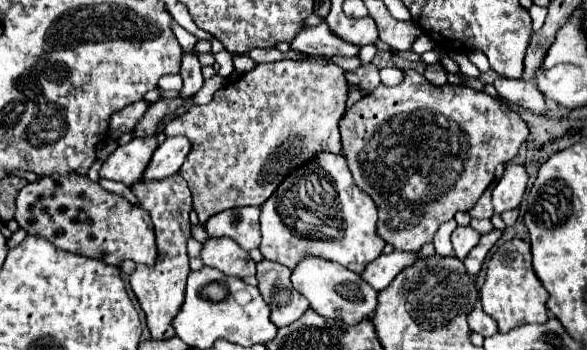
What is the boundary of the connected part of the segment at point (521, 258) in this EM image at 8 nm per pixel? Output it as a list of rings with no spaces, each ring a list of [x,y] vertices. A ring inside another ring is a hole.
[[[512,239],[502,243],[488,263],[486,283],[480,289],[482,307],[490,317],[496,319],[498,329],[502,333],[508,333],[510,329],[526,323],[546,323],[548,321],[546,299],[548,299],[548,291],[536,277],[532,267],[530,243],[522,239]]]

